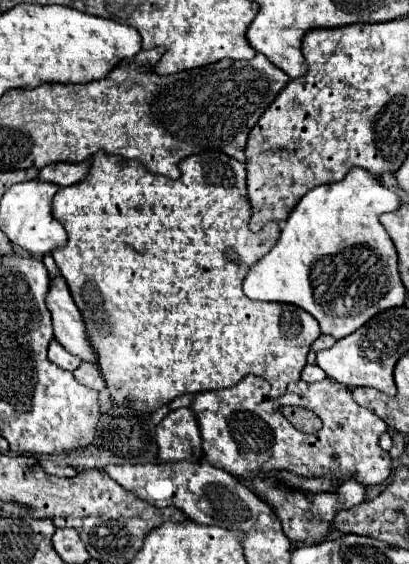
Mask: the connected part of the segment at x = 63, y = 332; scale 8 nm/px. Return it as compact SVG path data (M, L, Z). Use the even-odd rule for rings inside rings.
M62 275L50 279L46 307L52 313L54 323L54 339L60 341L70 353L78 355L82 361L96 365L96 353L88 343L86 327L78 307L72 301L68 285Z

